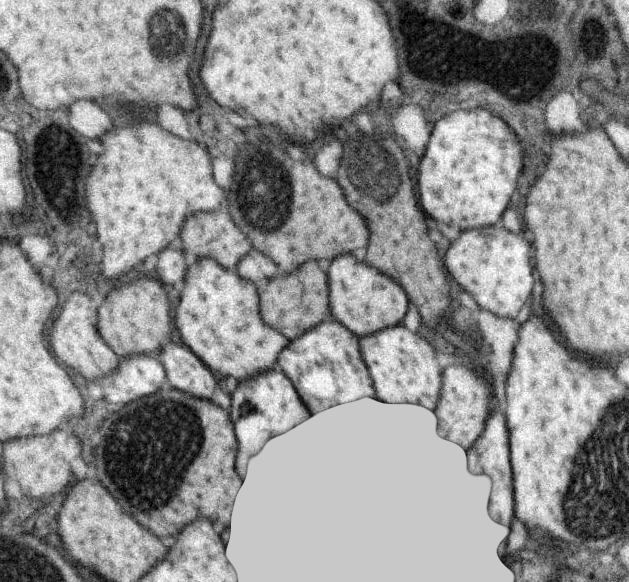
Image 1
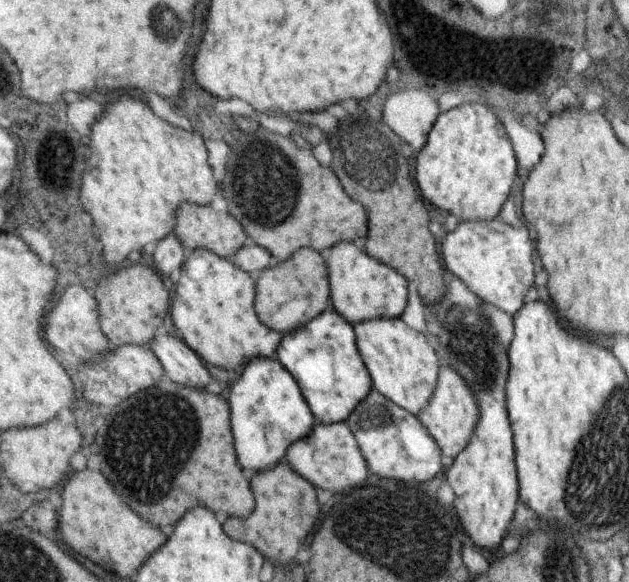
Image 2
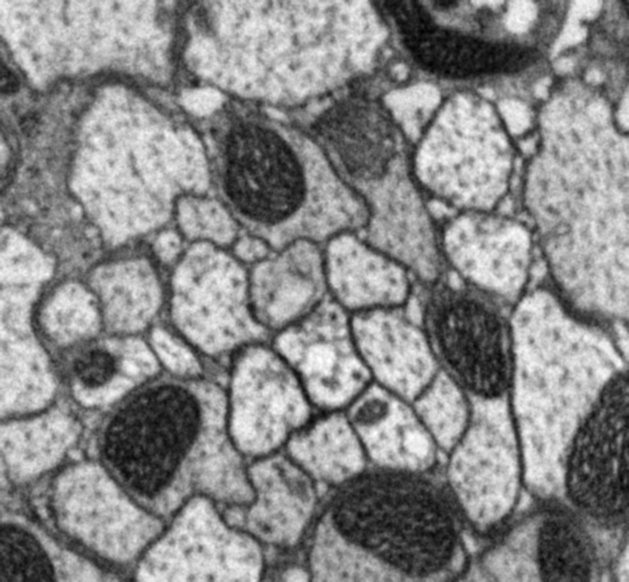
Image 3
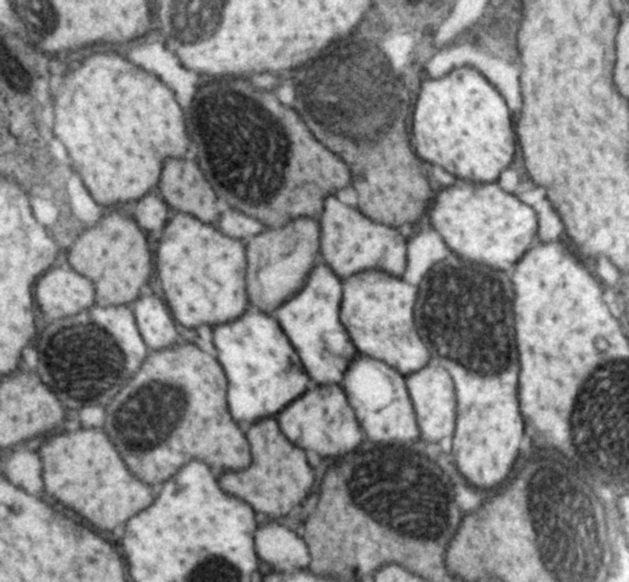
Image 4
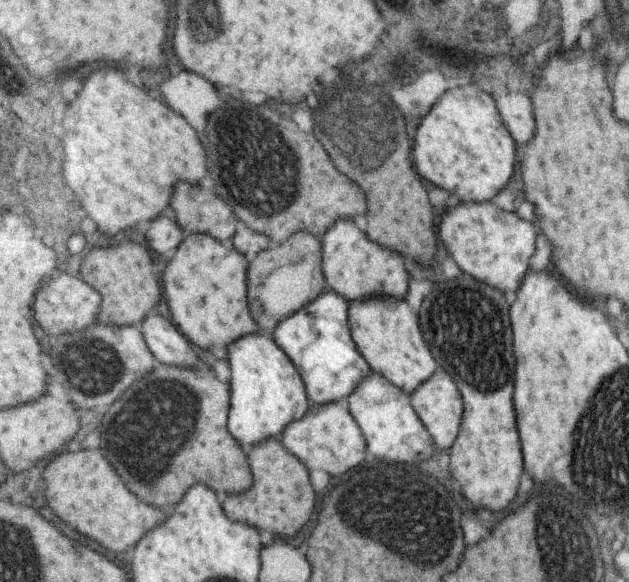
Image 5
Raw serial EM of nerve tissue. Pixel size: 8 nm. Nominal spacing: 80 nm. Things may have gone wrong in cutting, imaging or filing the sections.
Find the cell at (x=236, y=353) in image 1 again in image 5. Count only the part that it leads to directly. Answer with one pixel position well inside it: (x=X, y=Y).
(x=207, y=287)

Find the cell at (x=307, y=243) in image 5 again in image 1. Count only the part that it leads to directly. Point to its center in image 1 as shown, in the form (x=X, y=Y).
(x=298, y=304)

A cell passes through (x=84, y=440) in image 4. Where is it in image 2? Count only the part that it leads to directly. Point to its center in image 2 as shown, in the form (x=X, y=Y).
(x=96, y=523)

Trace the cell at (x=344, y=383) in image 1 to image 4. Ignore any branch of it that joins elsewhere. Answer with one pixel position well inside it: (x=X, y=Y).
(x=312, y=320)

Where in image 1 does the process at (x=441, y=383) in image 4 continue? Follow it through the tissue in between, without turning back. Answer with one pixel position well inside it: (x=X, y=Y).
(x=463, y=411)

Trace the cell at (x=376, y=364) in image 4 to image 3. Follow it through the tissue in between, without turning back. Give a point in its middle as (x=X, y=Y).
(x=393, y=438)

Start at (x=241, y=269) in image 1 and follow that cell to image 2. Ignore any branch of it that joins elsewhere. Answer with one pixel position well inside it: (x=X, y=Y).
(x=253, y=258)

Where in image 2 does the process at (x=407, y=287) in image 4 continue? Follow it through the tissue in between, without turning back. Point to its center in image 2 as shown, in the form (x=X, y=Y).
(x=402, y=367)

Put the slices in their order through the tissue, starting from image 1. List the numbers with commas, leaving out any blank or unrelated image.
1, 2, 3, 5, 4

